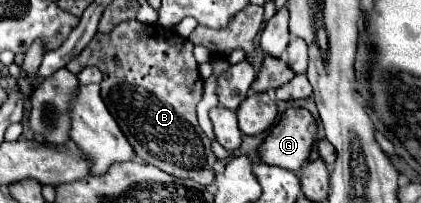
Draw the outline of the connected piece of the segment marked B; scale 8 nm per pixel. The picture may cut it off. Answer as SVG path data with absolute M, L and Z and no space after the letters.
M137 19L125 21L119 23L107 35L97 33L91 39L91 43L67 63L71 73L83 71L87 65L95 65L103 73L101 97L107 109L111 111L111 115L115 117L115 121L119 123L125 137L135 147L139 159L159 167L169 175L177 175L183 179L189 177L203 185L213 183L215 179L213 165L217 157L213 155L211 143L203 133L203 129L199 127L195 115L195 107L201 101L201 93L203 93L203 79L197 71L197 61L193 57L193 43L189 43L189 39L183 39L173 29L165 29L161 25L145 25Z

